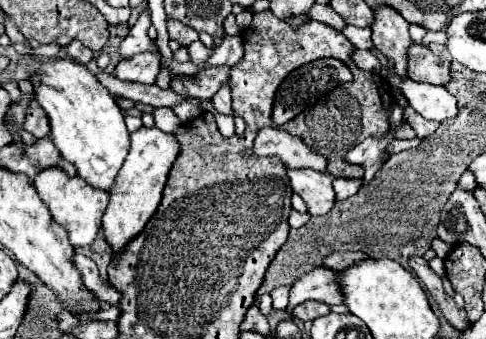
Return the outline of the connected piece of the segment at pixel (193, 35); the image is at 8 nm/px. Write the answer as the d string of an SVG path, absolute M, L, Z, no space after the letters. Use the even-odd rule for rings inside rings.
M173 19L167 21L167 29L169 29L169 37L175 39L181 47L187 47L187 45L191 45L191 41L199 39L199 33L195 29L191 29L179 21L173 21Z

